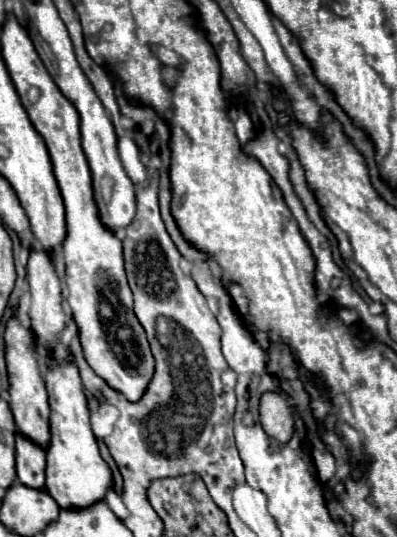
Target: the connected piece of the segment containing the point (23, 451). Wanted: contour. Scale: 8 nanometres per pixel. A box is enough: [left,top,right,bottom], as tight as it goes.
[16,433,44,487]

